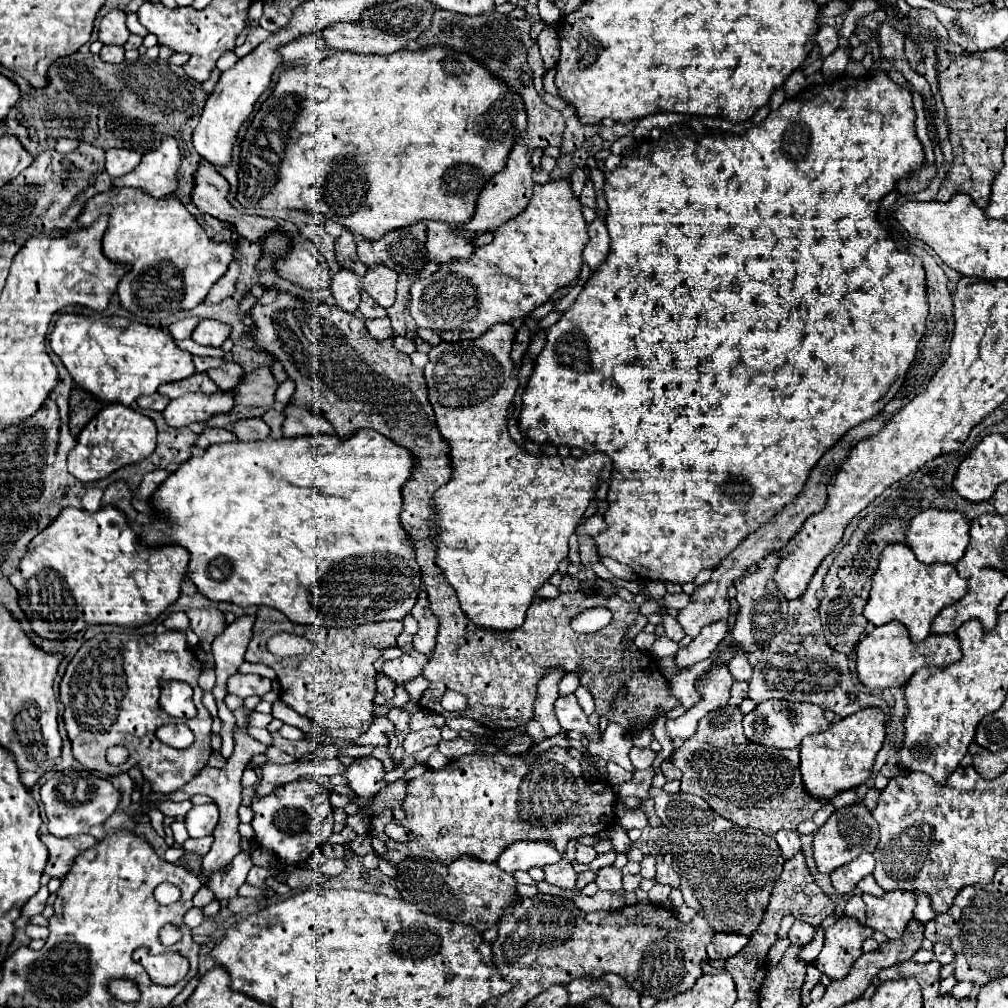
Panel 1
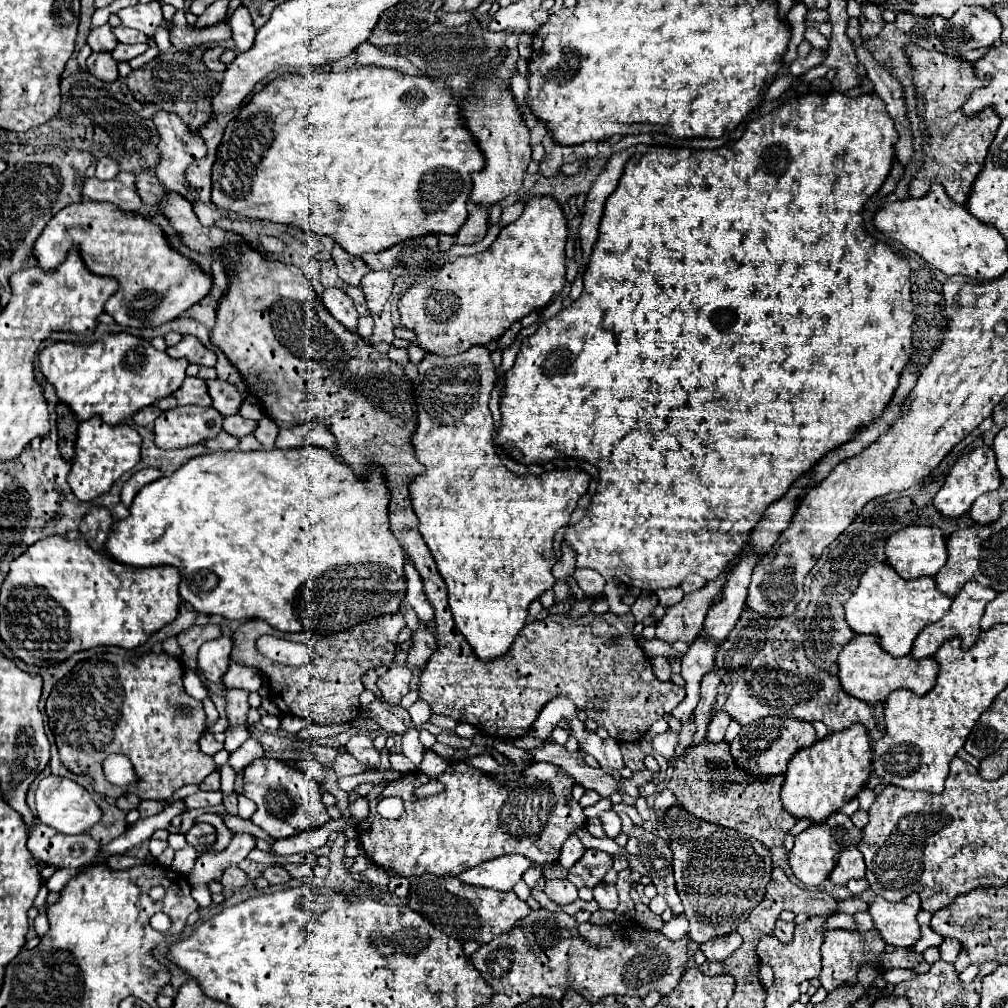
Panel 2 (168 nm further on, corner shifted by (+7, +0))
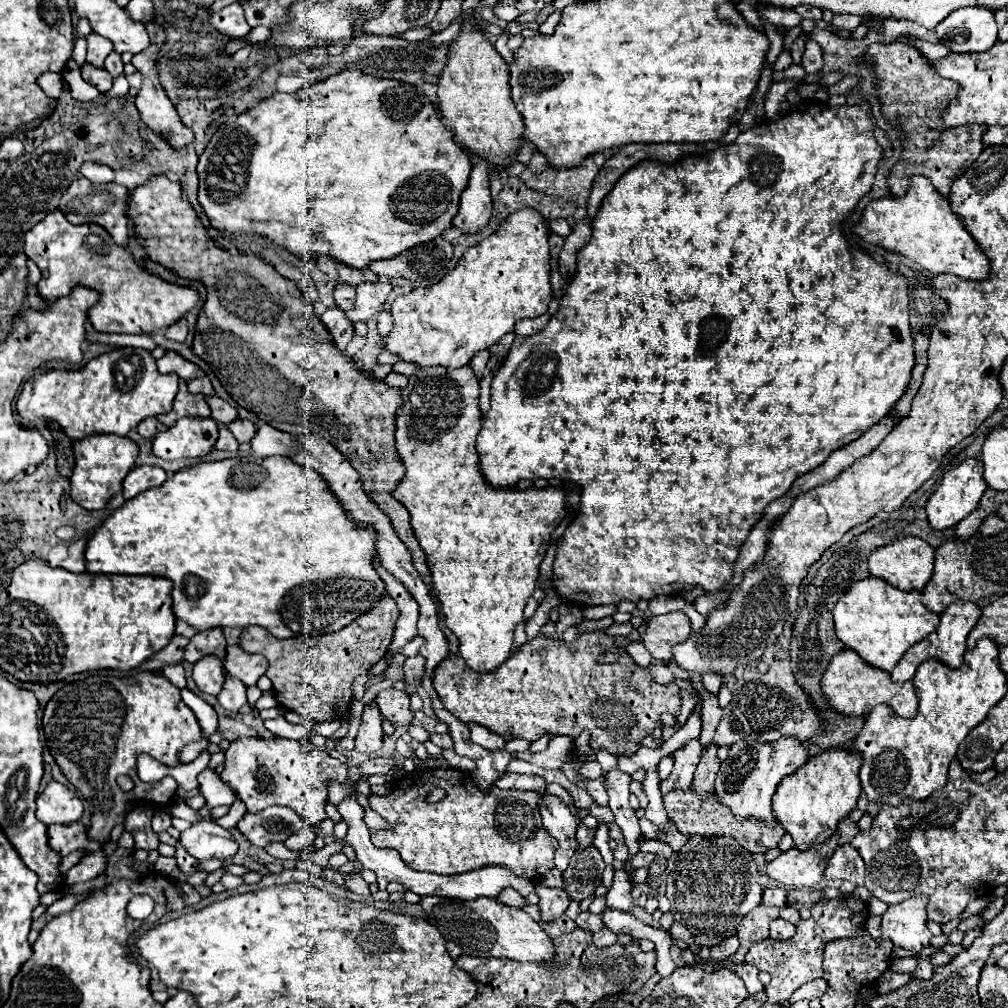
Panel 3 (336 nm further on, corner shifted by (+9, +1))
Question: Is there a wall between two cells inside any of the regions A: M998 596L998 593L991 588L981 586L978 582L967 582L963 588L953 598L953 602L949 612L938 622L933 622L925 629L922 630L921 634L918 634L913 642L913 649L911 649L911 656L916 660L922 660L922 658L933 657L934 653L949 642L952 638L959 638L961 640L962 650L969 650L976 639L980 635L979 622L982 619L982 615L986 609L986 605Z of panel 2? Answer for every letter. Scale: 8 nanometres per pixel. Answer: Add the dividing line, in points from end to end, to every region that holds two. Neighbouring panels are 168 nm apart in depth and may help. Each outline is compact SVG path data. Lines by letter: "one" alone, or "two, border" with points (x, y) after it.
A: one

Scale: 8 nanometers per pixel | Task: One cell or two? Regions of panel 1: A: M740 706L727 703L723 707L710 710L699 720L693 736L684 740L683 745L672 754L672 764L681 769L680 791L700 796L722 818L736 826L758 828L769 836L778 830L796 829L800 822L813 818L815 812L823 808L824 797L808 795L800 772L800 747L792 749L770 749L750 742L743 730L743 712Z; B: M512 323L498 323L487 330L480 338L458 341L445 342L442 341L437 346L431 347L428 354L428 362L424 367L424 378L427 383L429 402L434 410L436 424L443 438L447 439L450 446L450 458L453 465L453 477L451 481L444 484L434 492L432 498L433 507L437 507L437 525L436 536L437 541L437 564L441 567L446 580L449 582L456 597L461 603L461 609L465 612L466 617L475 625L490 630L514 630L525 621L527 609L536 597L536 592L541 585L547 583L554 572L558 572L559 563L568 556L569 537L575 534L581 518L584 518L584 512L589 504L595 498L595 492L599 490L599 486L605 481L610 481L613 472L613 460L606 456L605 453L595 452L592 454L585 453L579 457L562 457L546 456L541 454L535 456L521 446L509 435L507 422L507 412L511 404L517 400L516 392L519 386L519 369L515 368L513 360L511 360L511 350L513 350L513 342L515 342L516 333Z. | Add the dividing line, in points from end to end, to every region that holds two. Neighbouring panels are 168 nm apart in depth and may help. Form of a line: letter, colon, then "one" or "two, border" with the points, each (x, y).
A: one
B: one

